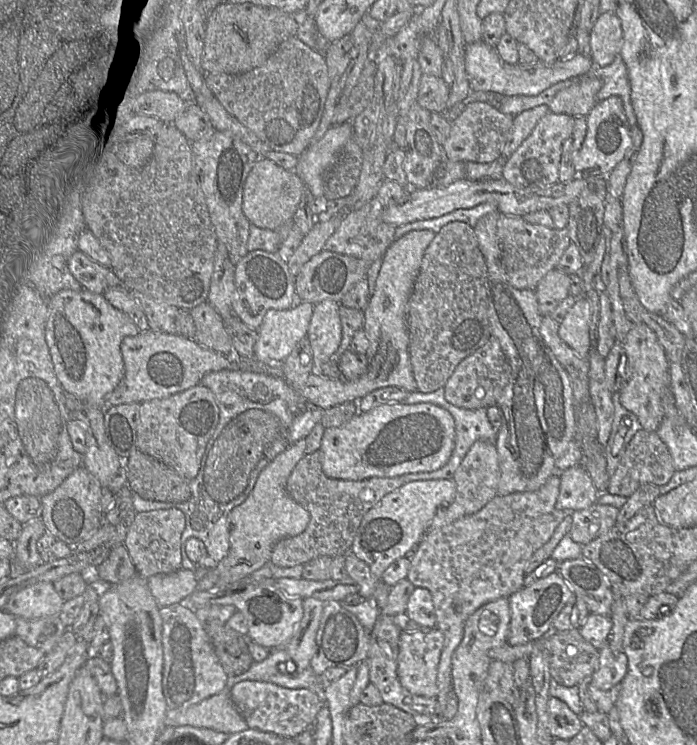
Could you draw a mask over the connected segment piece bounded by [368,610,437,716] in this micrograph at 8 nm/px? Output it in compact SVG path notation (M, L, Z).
M380 610L380 615L370 634L370 649L369 649L369 655L368 655L370 683L373 683L378 688L384 703L391 704L411 715L436 716L436 707L437 707L436 698L429 698L429 697L423 697L423 696L412 694L400 683L400 680L397 674L399 642L400 642L400 628L393 622L392 616L382 614Z

